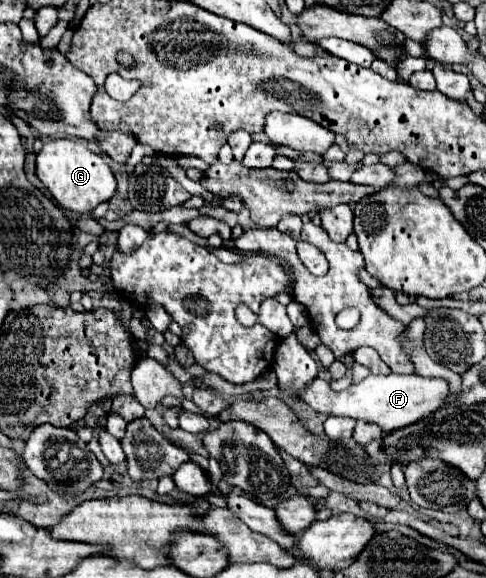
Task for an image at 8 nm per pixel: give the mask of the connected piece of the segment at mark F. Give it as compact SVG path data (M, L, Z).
M387 374L387 376L367 376L359 384L351 384L347 390L333 392L329 382L315 378L303 390L303 400L317 412L327 416L349 416L355 420L369 420L381 426L383 432L393 432L397 428L415 424L429 414L443 408L449 396L449 382L443 378L423 378L419 374Z

